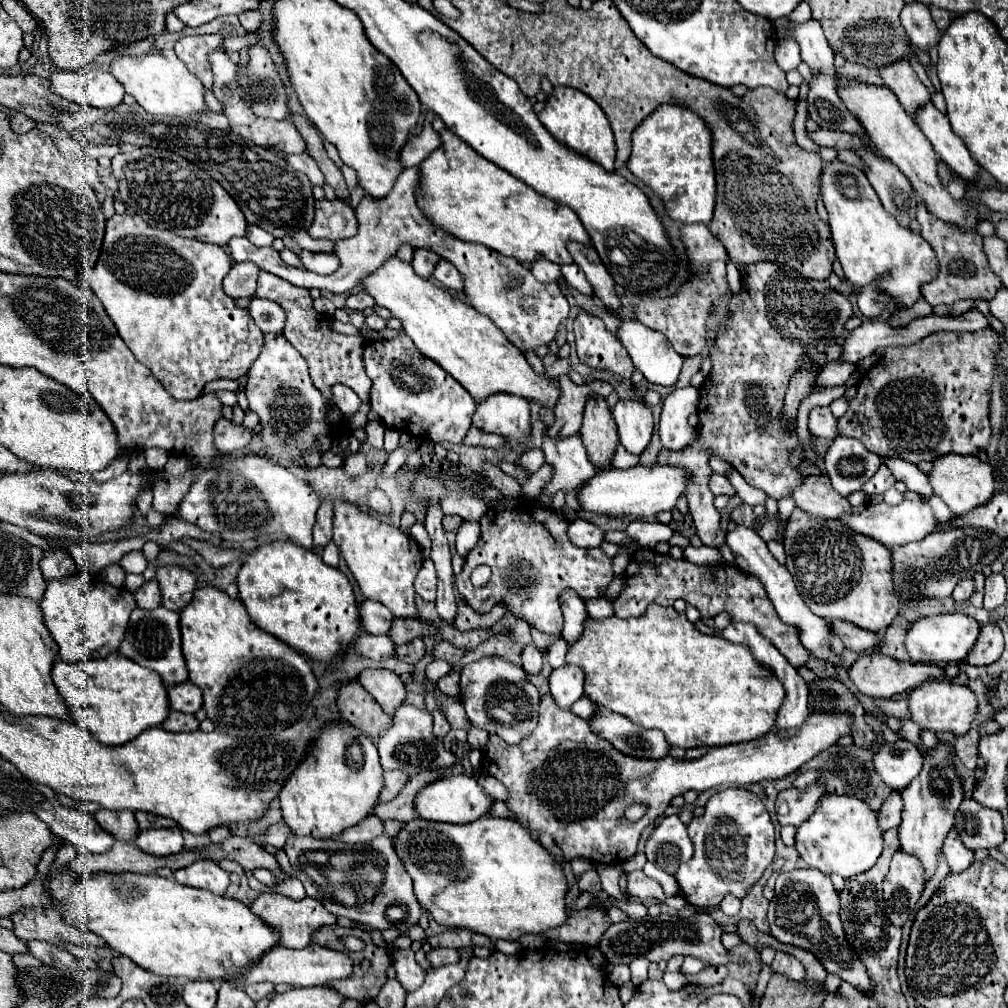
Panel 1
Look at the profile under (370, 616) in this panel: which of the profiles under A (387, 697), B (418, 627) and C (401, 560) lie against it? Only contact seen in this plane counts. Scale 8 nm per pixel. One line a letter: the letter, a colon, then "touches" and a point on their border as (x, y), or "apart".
A: apart
B: touches (390, 626)
C: touches (382, 605)

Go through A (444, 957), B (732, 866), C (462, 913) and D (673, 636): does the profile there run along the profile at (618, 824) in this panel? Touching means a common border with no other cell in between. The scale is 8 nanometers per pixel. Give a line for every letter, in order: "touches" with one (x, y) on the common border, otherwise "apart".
A: apart
B: touches (738, 786)
C: touches (524, 827)
D: touches (741, 741)

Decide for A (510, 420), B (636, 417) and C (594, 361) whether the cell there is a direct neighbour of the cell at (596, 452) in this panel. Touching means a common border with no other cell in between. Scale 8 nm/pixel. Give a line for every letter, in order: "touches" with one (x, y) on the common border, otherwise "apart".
A: apart
B: touches (616, 426)
C: apart

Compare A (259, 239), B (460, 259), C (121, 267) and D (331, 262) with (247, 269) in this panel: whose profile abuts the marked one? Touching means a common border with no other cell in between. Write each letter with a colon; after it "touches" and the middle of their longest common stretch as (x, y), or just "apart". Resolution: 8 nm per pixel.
A: apart
B: touches (249, 261)
C: touches (222, 288)
D: apart

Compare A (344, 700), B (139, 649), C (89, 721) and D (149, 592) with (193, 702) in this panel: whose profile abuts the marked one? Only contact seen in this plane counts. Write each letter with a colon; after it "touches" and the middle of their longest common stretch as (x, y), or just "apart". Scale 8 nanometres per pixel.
A: apart
B: touches (177, 683)
C: touches (167, 698)
D: apart

